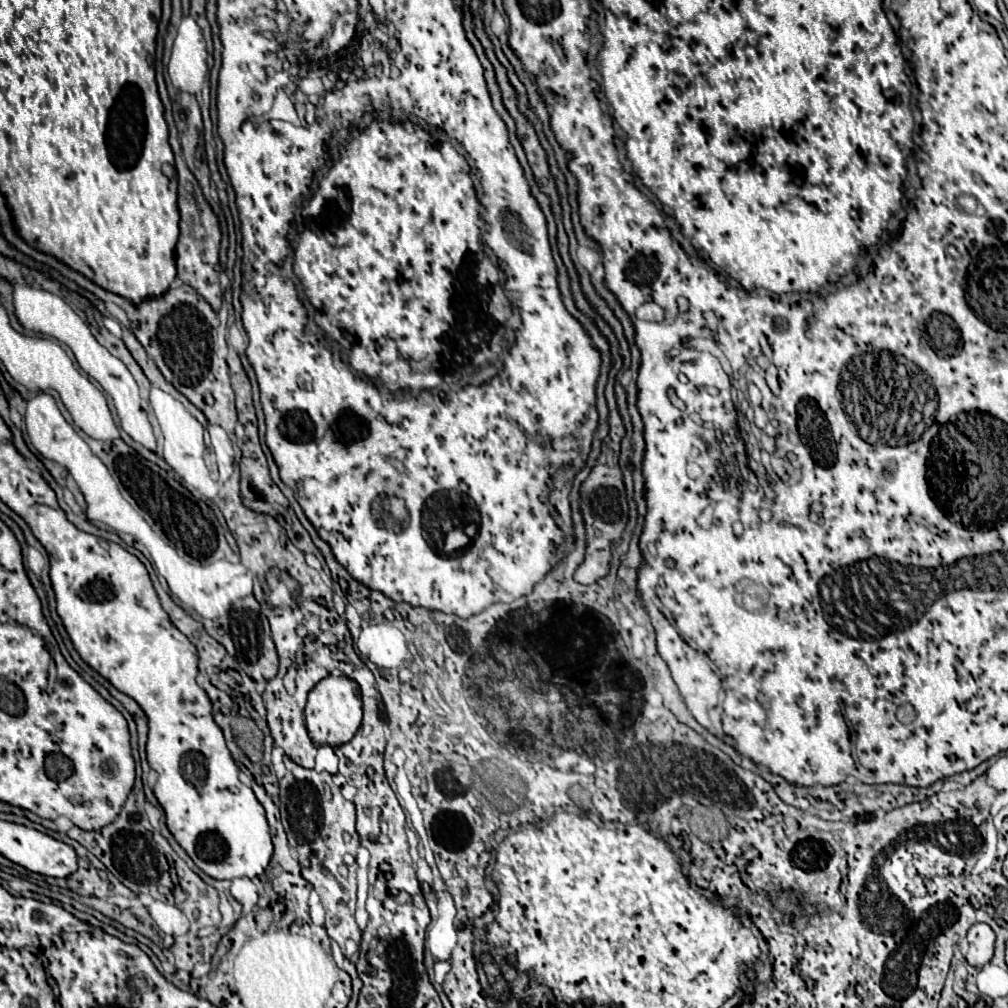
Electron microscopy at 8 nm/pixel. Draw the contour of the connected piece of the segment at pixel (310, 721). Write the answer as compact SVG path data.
M326 676L308 694L306 730L308 730L308 736L314 744L332 746L332 748L342 746L352 740L360 722L362 722L362 698L358 694L358 686L354 686L354 682L350 682L350 678Z

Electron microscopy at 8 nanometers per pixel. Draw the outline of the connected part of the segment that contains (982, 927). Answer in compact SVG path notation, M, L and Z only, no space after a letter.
M974 924L968 930L968 952L966 952L966 960L968 964L982 968L984 964L988 964L992 960L994 954L994 940L996 934L988 924Z

